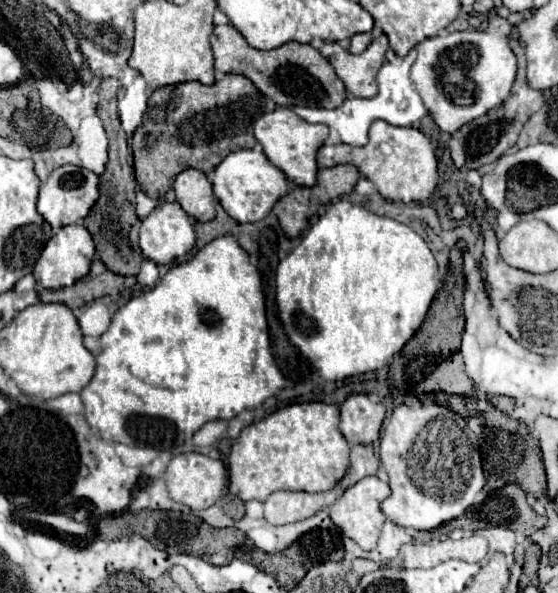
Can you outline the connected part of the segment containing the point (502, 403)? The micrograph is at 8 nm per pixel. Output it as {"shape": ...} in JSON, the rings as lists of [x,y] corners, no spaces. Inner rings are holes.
{"shape":[[[491,396],[491,402],[505,414],[513,414],[515,410],[515,400],[513,398],[507,398],[507,396]],[[499,402],[499,404],[497,404]]]}

